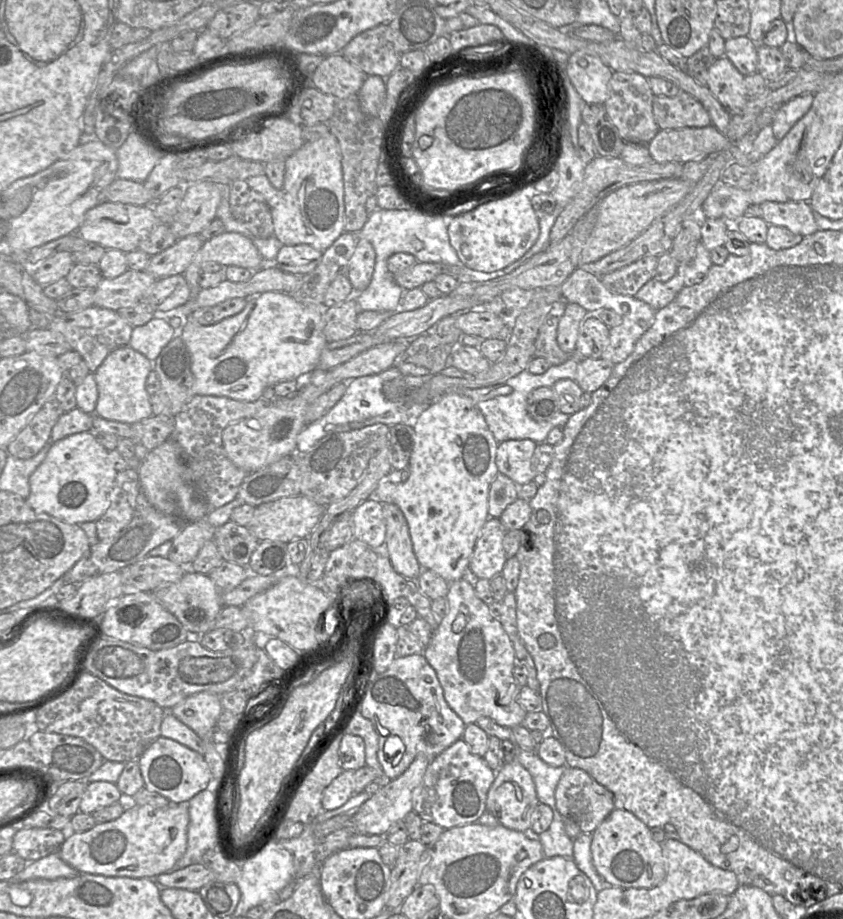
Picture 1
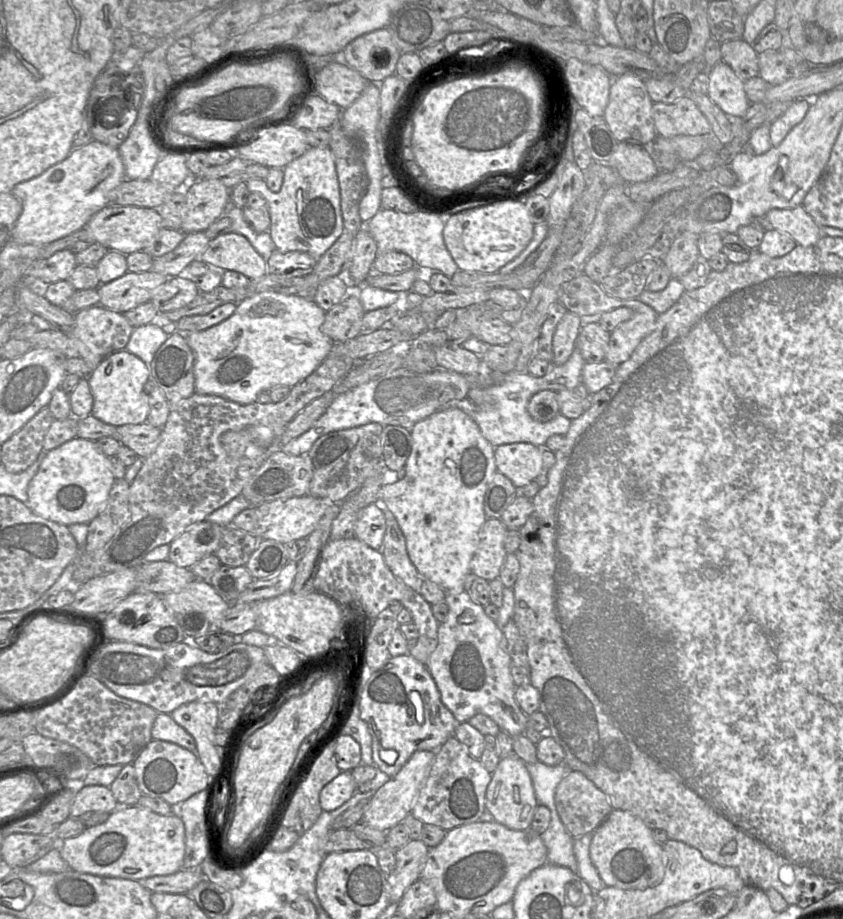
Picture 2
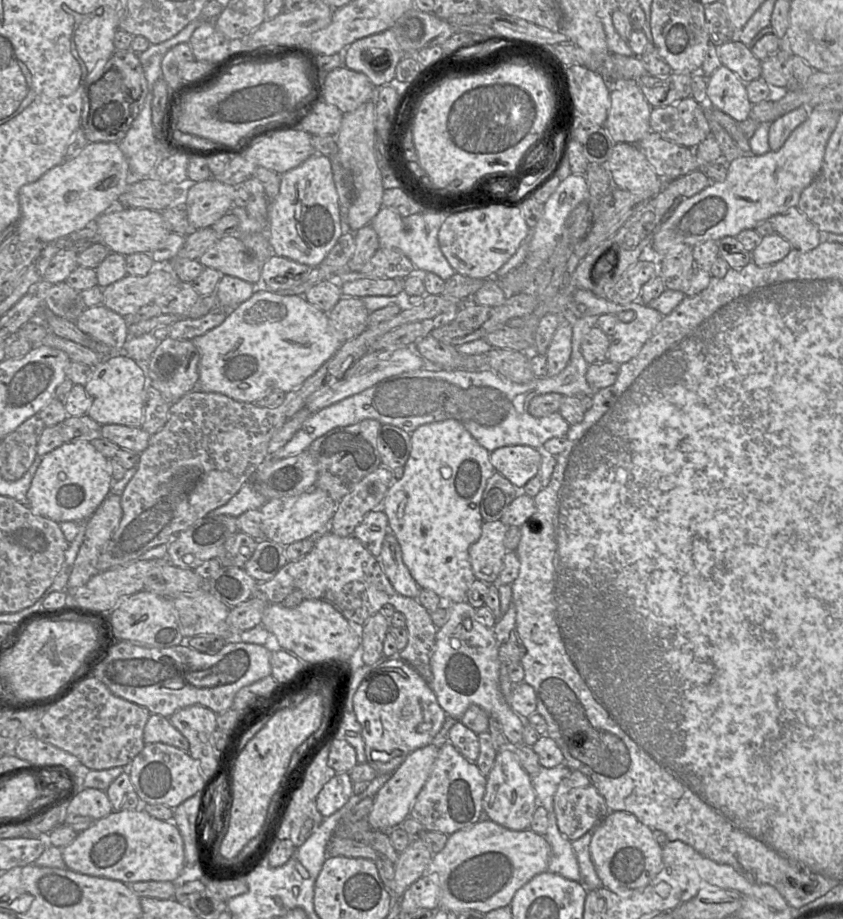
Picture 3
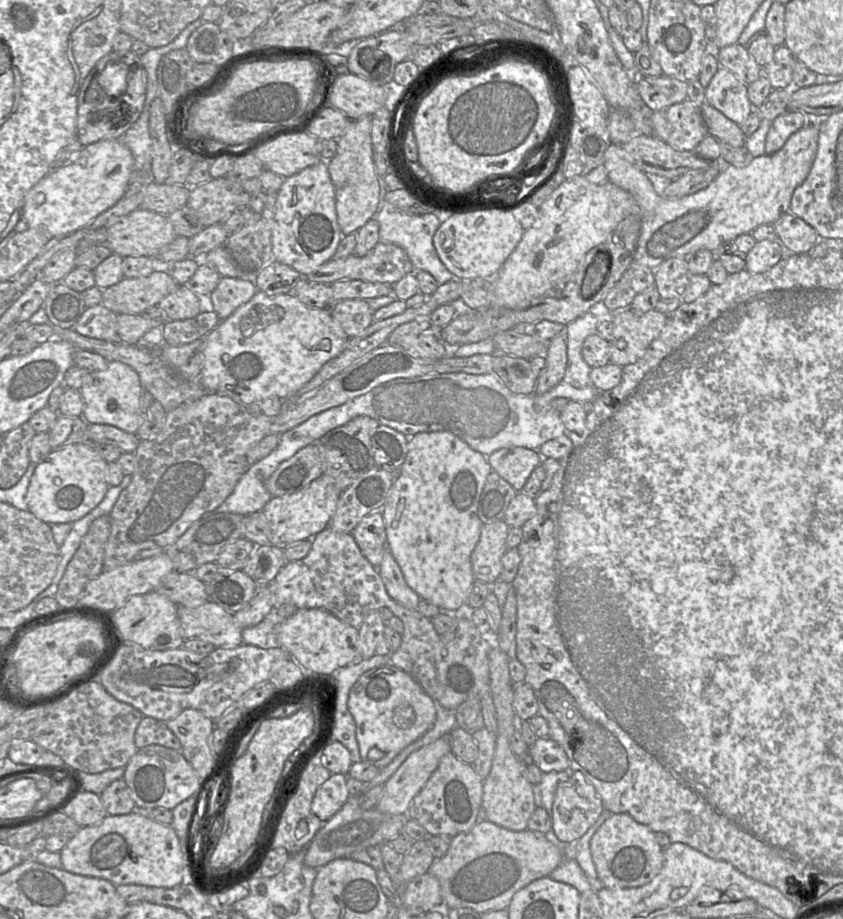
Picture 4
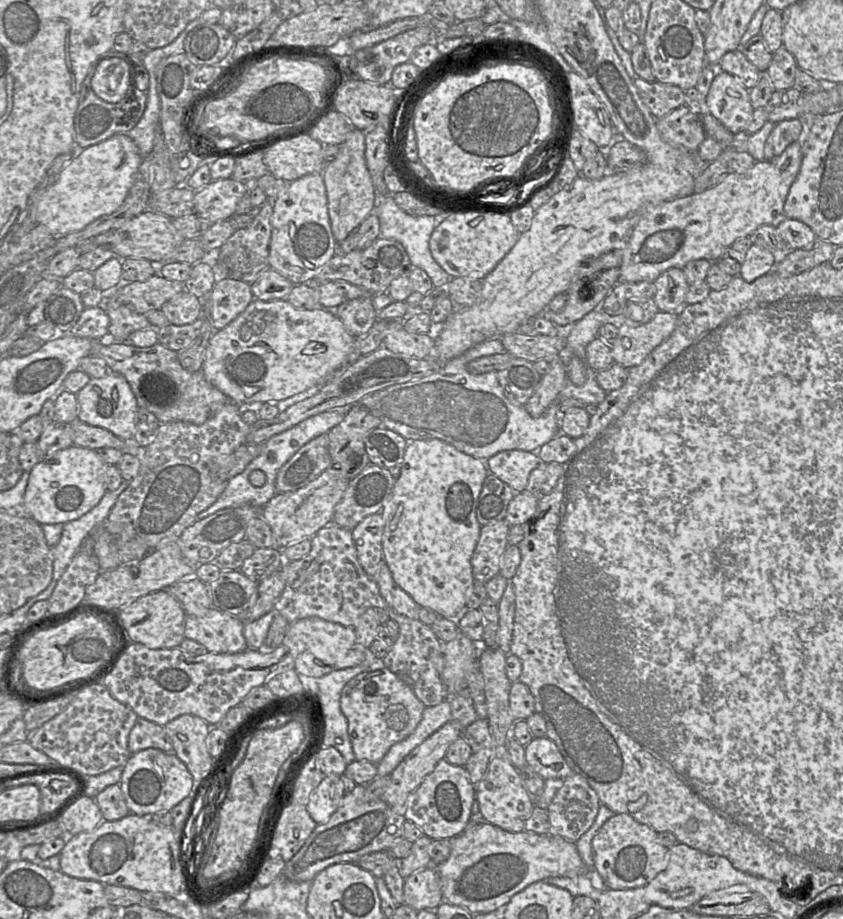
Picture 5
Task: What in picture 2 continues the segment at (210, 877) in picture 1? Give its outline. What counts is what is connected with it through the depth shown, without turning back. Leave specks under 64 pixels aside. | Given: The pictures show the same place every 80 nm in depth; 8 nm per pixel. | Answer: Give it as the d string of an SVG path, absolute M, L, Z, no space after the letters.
M181 869L171 875L154 876L139 882L152 893L186 894L202 879L205 878L200 869Z

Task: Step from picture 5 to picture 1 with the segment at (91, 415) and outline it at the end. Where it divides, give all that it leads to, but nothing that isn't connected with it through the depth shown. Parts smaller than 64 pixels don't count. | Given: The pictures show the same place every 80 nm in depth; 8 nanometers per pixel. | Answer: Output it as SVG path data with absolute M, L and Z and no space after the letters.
M128 345L119 347L108 354L94 372L98 388L94 415L130 425L153 416L146 390L146 381L152 370L153 362Z

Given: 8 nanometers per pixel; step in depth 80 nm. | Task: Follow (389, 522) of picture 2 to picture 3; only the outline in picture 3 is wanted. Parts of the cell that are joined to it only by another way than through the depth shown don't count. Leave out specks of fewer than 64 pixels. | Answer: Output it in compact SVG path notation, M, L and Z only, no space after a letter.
M388 532L386 535L378 560L393 588L399 594L418 598L421 588L404 564L401 547L393 533Z

